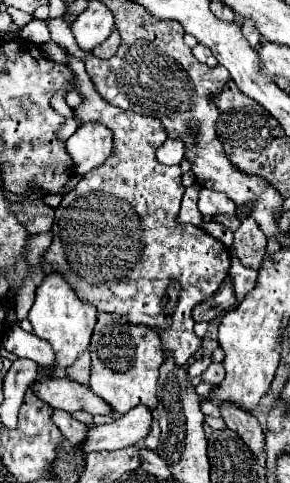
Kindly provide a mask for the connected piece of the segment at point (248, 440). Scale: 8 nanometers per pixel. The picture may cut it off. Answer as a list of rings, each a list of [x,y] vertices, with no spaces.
[[[219,406],[219,408],[221,408],[221,416],[227,428],[235,430],[255,456],[263,456],[265,440],[263,440],[263,430],[257,418],[245,410],[237,410],[237,406]]]

